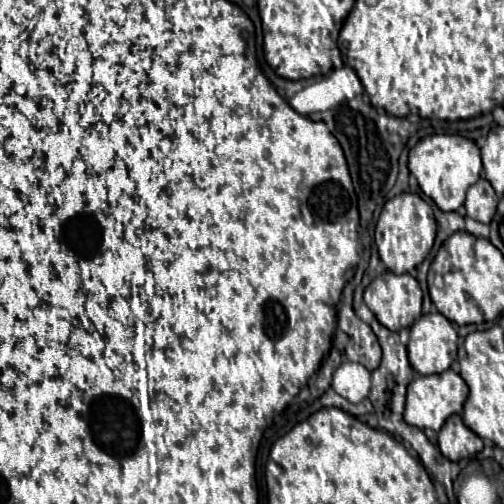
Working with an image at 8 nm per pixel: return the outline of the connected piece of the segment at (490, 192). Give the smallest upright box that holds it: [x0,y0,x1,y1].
[464,177,498,223]

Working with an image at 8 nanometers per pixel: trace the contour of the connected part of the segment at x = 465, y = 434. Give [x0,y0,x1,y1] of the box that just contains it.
[438,415,482,461]

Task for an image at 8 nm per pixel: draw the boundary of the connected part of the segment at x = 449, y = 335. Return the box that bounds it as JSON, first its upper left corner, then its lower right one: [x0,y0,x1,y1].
[408,313,458,375]

